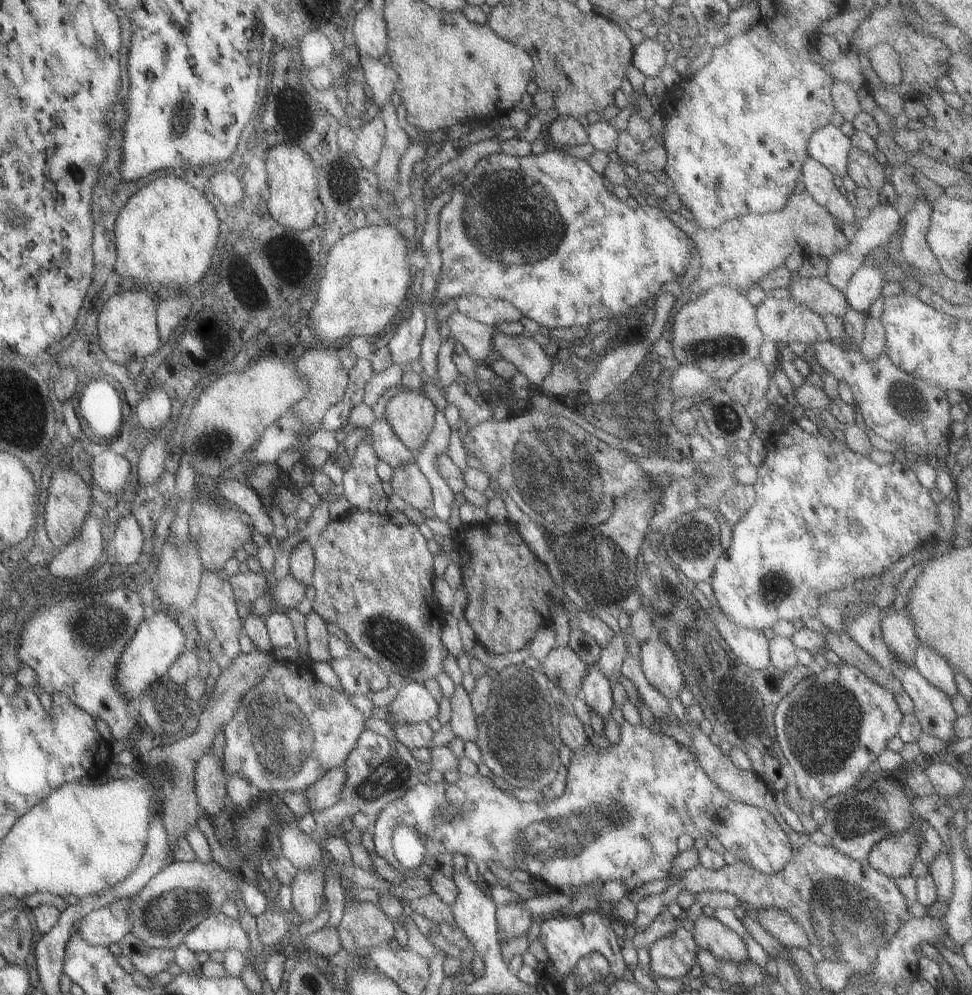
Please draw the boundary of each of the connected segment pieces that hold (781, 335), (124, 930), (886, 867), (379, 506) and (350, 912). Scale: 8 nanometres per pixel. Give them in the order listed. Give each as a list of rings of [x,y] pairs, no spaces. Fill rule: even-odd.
[[[766,297],[755,307],[754,313],[764,341],[778,345],[798,341],[809,346],[816,341],[829,340],[821,315],[790,299]]]
[[[119,898],[103,905],[102,908],[89,911],[77,920],[75,933],[80,940],[92,946],[107,947],[111,943],[117,943],[130,932],[127,906],[129,898]]]
[[[913,817],[908,827],[902,831],[888,835],[878,841],[868,852],[866,863],[876,872],[882,873],[889,878],[897,878],[909,874],[911,865],[918,860],[918,847],[920,844],[920,822]]]
[[[360,442],[349,460],[348,468],[343,470],[342,496],[351,509],[386,514],[390,506],[374,470],[378,459],[373,448]]]
[[[352,901],[343,909],[343,916],[334,928],[340,948],[364,958],[370,947],[388,944],[393,936],[393,923],[375,904]]]

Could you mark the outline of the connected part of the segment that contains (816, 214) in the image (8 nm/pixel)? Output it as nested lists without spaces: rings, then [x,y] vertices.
[[[806,191],[791,194],[781,210],[746,213],[727,220],[711,231],[697,228],[692,221],[685,220],[674,210],[661,211],[678,230],[686,234],[700,255],[699,270],[685,289],[695,296],[717,284],[745,292],[767,272],[781,267],[792,252],[804,258],[819,256],[829,259],[847,242],[842,232],[835,228],[831,214],[818,206]]]

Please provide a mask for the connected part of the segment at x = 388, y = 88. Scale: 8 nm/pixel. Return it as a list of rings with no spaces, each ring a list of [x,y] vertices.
[[[359,57],[358,61],[358,67],[371,92],[372,100],[380,109],[381,104],[385,103],[394,91],[396,73],[389,66],[381,64],[378,59]]]

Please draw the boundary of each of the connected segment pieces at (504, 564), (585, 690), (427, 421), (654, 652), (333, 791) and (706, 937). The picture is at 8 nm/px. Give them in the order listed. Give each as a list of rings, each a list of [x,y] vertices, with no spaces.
[[[510,522],[482,523],[480,526],[460,529],[458,534],[466,551],[466,562],[460,566],[460,584],[468,597],[463,617],[475,633],[476,643],[491,653],[507,654],[523,650],[533,634],[549,623],[550,619],[546,613],[548,602],[545,604],[545,598],[548,600],[555,596],[561,603],[564,593],[547,574],[546,562],[537,560]]]
[[[594,663],[586,666],[580,685],[580,697],[602,720],[611,718],[610,710],[614,706],[610,692],[612,686]]]
[[[399,388],[385,404],[384,418],[405,449],[416,452],[434,428],[436,408],[416,391]]]
[[[655,633],[639,643],[639,647],[639,665],[647,683],[667,700],[677,697],[684,671],[679,669],[671,648]]]
[[[338,765],[325,772],[320,780],[317,780],[310,788],[307,788],[303,794],[307,797],[307,808],[327,809],[331,807],[340,798],[341,790],[345,781],[344,765]]]
[[[701,914],[693,920],[693,941],[699,951],[707,952],[715,959],[744,963],[748,958],[742,939],[714,917]]]

